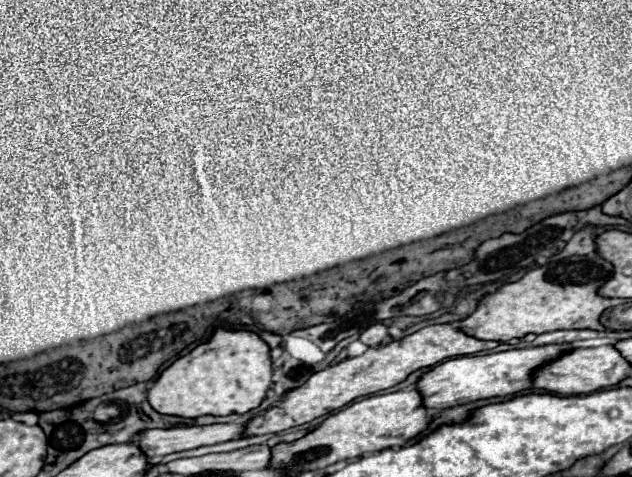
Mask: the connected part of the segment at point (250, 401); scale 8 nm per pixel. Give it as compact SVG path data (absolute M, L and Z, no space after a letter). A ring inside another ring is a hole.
M216 329L212 339L208 343L198 345L188 355L174 361L154 383L154 387L148 391L148 401L154 411L162 415L174 415L184 419L196 419L202 415L244 415L256 407L266 397L266 391L272 387L272 359L270 359L270 347L250 331L226 331Z

